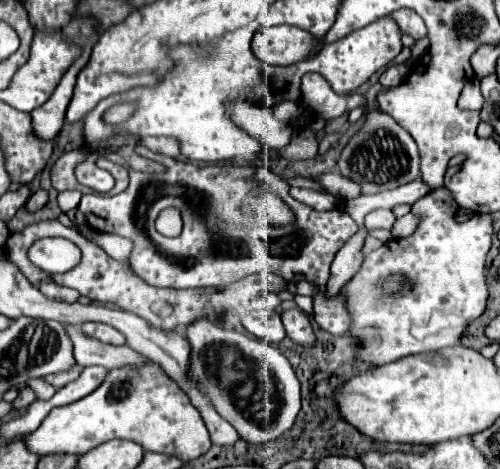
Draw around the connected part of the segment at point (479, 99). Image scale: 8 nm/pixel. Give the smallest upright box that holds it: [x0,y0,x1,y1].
[457,82,483,110]

